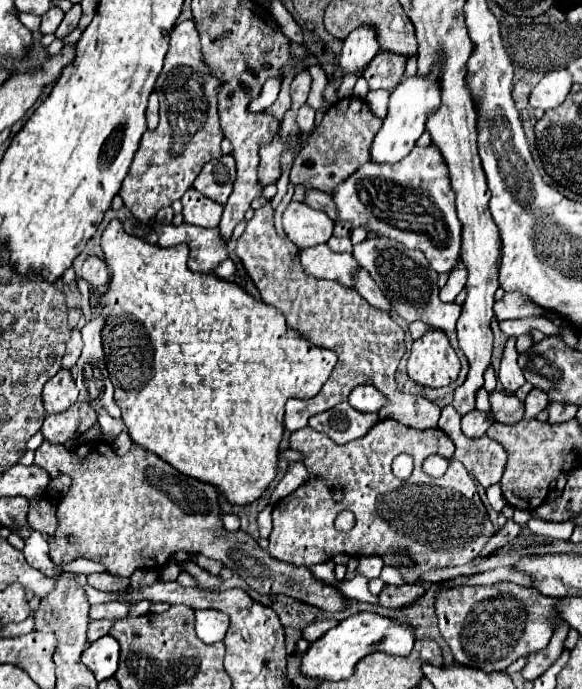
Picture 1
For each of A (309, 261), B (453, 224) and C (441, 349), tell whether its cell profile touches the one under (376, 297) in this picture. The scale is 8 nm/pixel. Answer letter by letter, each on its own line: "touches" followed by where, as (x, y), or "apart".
A: touches (352, 275)
B: apart
C: apart

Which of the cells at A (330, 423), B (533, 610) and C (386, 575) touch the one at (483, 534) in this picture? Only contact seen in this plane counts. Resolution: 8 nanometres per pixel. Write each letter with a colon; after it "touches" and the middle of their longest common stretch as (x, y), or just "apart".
A: touches (347, 442)
B: apart
C: touches (400, 574)

